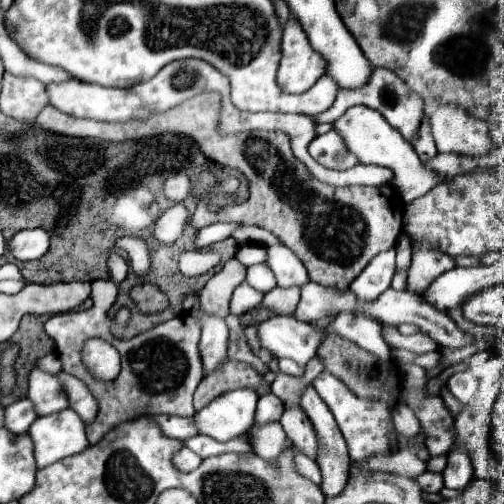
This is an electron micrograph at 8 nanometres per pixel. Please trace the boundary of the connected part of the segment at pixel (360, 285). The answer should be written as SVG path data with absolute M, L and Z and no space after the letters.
M388 249L384 253L378 253L370 263L368 269L364 269L350 285L350 291L360 299L378 299L380 293L384 293L391 285L396 271L396 251Z

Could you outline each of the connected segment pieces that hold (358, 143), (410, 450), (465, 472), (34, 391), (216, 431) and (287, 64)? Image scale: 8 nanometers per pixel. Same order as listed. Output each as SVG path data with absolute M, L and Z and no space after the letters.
M364 105L350 107L334 123L334 129L346 139L348 149L360 159L360 163L384 165L384 167L390 167L394 171L394 181L392 183L406 203L426 195L434 185L442 183L442 179L436 173L432 173L424 167L424 163L418 159L414 147L394 127L390 127L390 123L378 111L372 111L370 107L364 107Z
M406 447L390 455L372 455L364 459L364 463L368 463L372 471L384 471L384 473L400 475L408 479L416 479L426 471L426 463L416 457L416 447Z
M464 451L448 453L448 467L444 469L444 487L464 489L472 481L472 463Z
M34 369L30 373L28 399L34 403L38 415L50 415L56 411L64 411L68 407L68 397L58 381L58 375L50 375Z
M236 389L216 397L194 415L198 433L216 441L230 441L238 433L244 433L248 427L252 427L256 401L258 395L252 389Z
M292 17L292 23L284 25L282 61L278 69L280 89L286 93L304 93L322 75L326 75L324 57L310 47L302 25Z

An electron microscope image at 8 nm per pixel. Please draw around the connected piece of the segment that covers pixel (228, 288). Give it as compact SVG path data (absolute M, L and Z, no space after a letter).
M232 257L220 273L216 273L200 291L200 303L202 309L212 315L228 315L228 303L232 297L232 291L244 283L246 279L246 267Z

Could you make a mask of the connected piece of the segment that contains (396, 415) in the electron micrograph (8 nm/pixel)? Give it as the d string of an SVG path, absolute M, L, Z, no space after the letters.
M400 403L392 409L392 421L394 421L396 431L404 437L414 437L420 433L418 419L412 415L412 411L404 403Z

